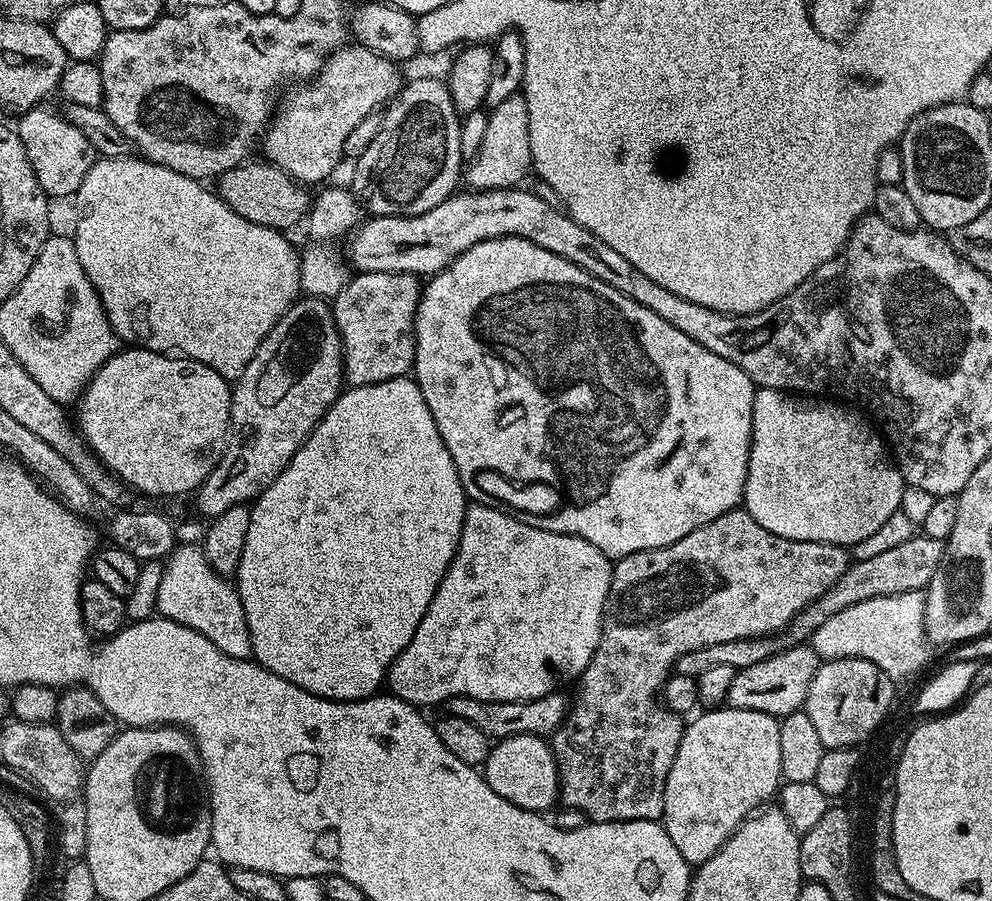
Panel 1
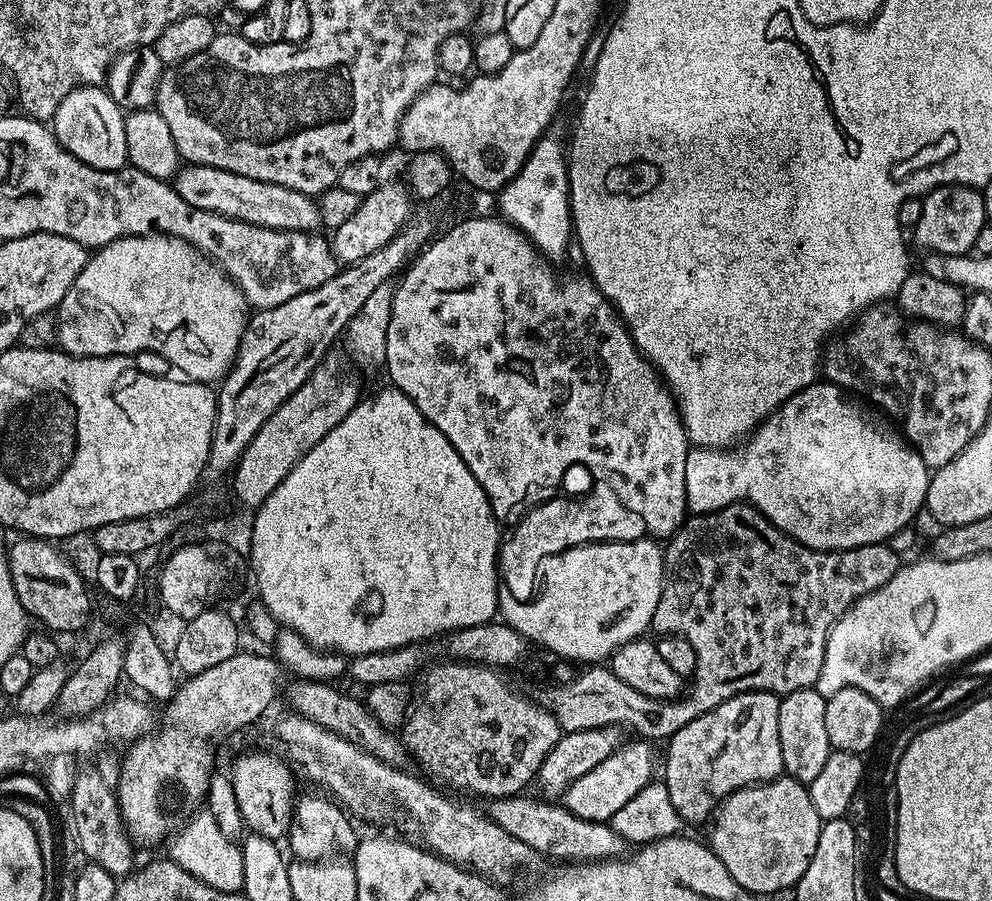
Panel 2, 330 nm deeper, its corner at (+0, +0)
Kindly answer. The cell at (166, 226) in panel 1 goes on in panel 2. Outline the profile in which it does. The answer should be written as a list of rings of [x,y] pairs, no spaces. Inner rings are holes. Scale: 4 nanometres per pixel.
[[[153,234],[151,236],[123,236],[107,244],[105,248],[95,249],[89,255],[82,274],[78,274],[74,286],[70,286],[66,298],[62,298],[60,307],[54,316],[54,323],[56,325],[56,340],[59,347],[70,356],[135,357],[137,355],[136,352],[157,352],[162,359],[169,360],[180,371],[177,373],[183,374],[189,380],[199,380],[201,382],[213,382],[212,380],[216,380],[215,382],[220,382],[223,381],[228,374],[229,368],[236,362],[236,355],[244,337],[244,329],[248,327],[249,319],[250,305],[248,299],[242,294],[240,287],[213,260],[209,260],[194,245],[178,239],[177,236]]]

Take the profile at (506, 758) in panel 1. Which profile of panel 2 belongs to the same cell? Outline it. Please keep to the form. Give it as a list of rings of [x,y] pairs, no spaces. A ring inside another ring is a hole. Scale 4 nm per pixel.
[[[640,738],[633,741],[633,744],[631,742],[621,744],[617,752],[606,758],[606,762],[598,762],[598,766],[590,770],[590,774],[582,774],[582,778],[575,780],[564,792],[562,797],[564,807],[569,808],[578,818],[603,824],[629,802],[634,794],[638,794],[643,787],[651,783],[654,780],[652,771],[655,768],[657,771],[658,768],[657,757],[656,760],[652,757],[653,745]]]

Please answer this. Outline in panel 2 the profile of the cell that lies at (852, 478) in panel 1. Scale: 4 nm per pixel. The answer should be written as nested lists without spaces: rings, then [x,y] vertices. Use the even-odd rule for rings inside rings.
[[[817,382],[806,386],[801,392],[789,398],[784,405],[777,408],[771,416],[762,420],[755,432],[751,433],[740,447],[689,447],[686,454],[686,502],[689,513],[701,516],[707,512],[722,510],[737,502],[747,501],[752,507],[758,509],[775,528],[782,530],[787,536],[797,540],[799,544],[804,544],[807,548],[817,548],[820,552],[837,552],[867,544],[885,543],[890,538],[890,534],[909,527],[913,523],[915,515],[918,514],[920,508],[925,507],[928,498],[930,469],[926,466],[926,462],[922,462],[919,452],[897,431],[893,421],[887,415],[881,414],[873,405],[857,398],[853,393],[836,384]]]

